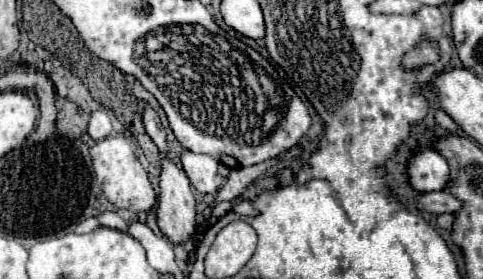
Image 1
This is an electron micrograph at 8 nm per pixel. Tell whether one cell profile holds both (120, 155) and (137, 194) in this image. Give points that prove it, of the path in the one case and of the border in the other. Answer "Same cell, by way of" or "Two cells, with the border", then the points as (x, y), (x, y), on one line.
Same cell, by way of (129, 176)

